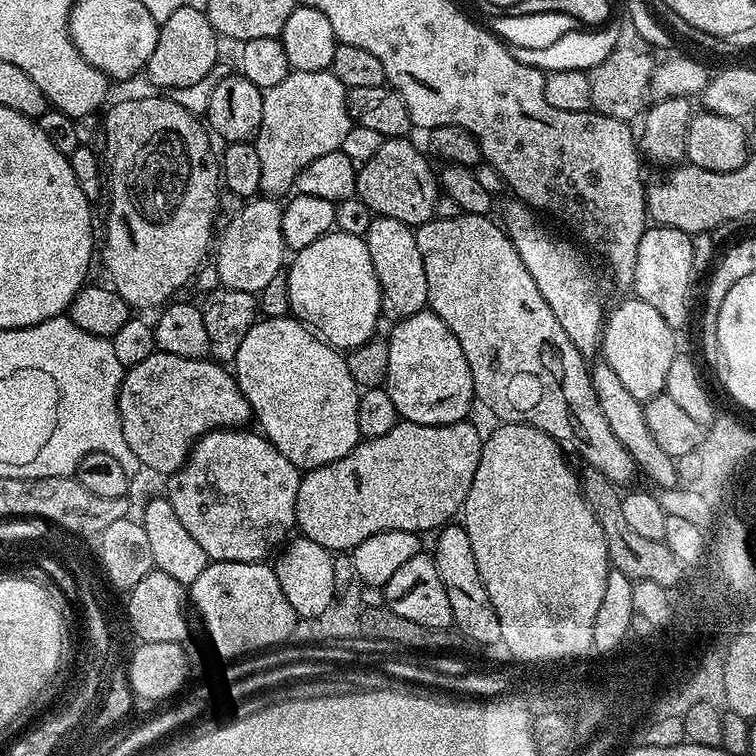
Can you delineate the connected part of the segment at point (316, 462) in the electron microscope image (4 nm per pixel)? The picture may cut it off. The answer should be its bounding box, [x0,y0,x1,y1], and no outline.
[234,315,361,470]

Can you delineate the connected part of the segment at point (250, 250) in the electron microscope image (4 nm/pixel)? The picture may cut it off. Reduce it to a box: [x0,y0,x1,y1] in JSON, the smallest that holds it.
[214,198,286,294]

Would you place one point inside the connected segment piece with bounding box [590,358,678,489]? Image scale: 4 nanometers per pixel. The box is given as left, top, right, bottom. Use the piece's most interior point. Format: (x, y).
(626, 414)

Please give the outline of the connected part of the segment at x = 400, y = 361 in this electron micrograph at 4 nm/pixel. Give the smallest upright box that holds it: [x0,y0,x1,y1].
[386,310,474,426]

